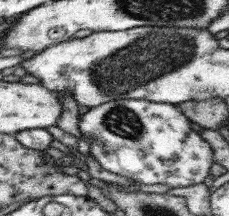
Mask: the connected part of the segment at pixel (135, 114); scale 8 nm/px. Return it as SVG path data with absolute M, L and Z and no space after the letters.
M111 100L99 104L80 116L79 138L89 144L90 156L93 156L106 172L134 180L145 185L164 185L169 189L195 187L205 180L210 180L213 166L213 149L211 143L205 141L199 131L193 130L191 121L175 104L155 103L147 100Z

